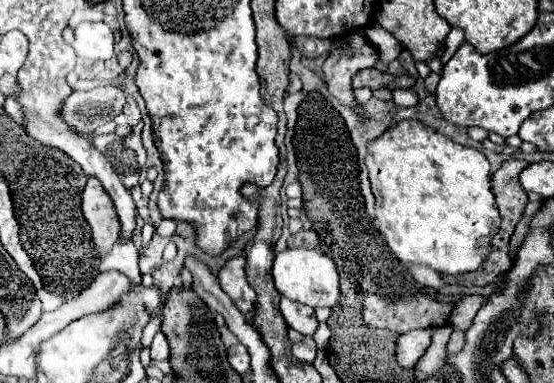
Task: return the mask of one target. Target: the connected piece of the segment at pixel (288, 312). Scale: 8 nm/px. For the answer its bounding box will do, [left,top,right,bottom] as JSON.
[281,298,319,336]

